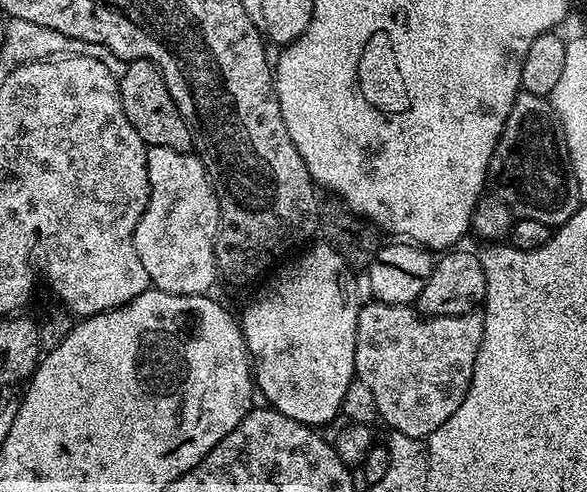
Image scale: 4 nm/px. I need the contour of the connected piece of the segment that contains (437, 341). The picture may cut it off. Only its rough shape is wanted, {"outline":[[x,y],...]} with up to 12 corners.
{"outline":[[358,310],[354,375],[421,440],[460,410],[478,310]]}

